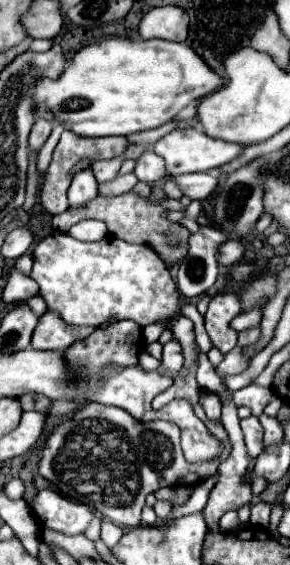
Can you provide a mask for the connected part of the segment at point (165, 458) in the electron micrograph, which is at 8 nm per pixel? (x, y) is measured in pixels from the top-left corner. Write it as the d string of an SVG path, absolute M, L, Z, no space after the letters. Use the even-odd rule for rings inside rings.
M197 358L191 370L185 376L177 376L175 384L165 392L167 402L173 398L191 398L195 414L205 422L207 430L223 444L223 454L215 460L189 464L179 446L179 428L171 422L151 420L139 422L129 412L117 406L105 406L97 402L87 402L81 410L75 412L71 420L61 422L55 432L47 438L43 456L39 460L39 476L47 482L55 484L59 492L71 496L77 502L93 506L111 522L119 526L139 526L141 524L141 508L145 504L145 496L163 486L179 486L179 484L195 484L215 474L221 458L227 458L231 452L231 444L227 432L221 424L211 422L201 408L199 396L201 388L195 380Z

